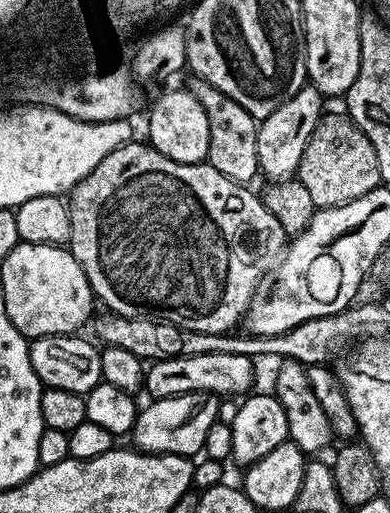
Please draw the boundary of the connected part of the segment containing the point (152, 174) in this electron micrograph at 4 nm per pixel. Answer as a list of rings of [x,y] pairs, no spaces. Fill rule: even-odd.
[[[148,143],[137,144],[120,145],[118,149],[111,151],[111,155],[107,155],[107,159],[103,159],[103,163],[99,163],[99,167],[95,167],[95,171],[91,171],[91,175],[87,175],[87,179],[79,182],[68,194],[67,204],[71,215],[68,250],[83,267],[94,298],[100,304],[102,301],[106,310],[123,317],[160,319],[193,332],[232,334],[238,328],[236,325],[240,326],[244,322],[261,278],[270,272],[271,266],[282,256],[287,245],[285,231],[275,215],[268,210],[264,200],[258,194],[256,197],[242,182],[227,179],[227,175],[215,171],[215,167],[208,163],[179,163]]]

